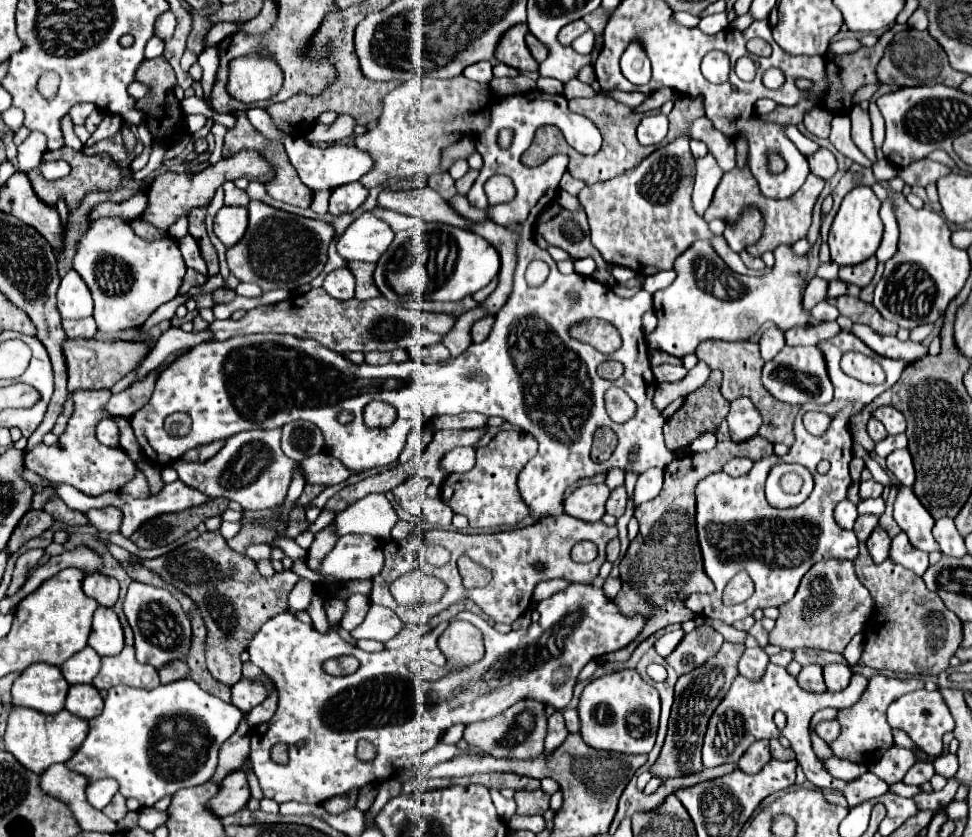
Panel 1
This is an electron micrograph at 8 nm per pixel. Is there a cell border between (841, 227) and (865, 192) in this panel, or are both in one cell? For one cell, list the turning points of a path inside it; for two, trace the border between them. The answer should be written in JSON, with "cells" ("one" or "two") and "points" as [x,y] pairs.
{"cells":"one","points":[[847,225]]}

